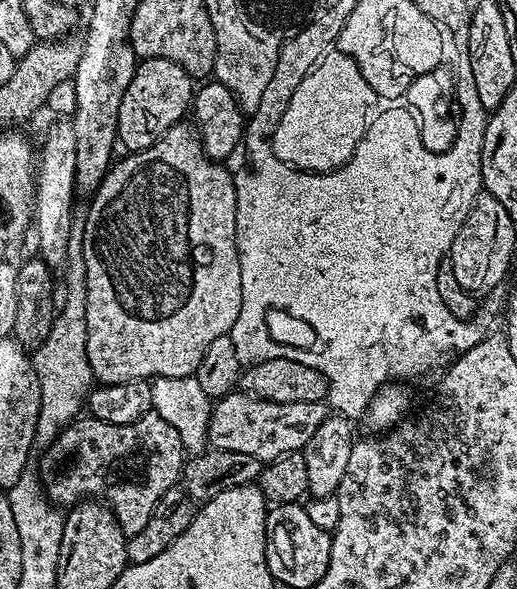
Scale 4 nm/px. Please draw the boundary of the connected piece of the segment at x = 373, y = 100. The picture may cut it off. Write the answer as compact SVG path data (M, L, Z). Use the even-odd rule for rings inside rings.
M329 52L304 76L302 83L298 83L298 91L290 95L286 111L282 111L280 121L272 130L272 156L282 159L282 163L293 165L295 169L304 173L329 173L340 169L354 155L370 123L374 123L374 119L378 119L381 112L382 99L374 91L374 87L370 87L370 83L362 79L358 63L354 63L354 59L342 52Z

